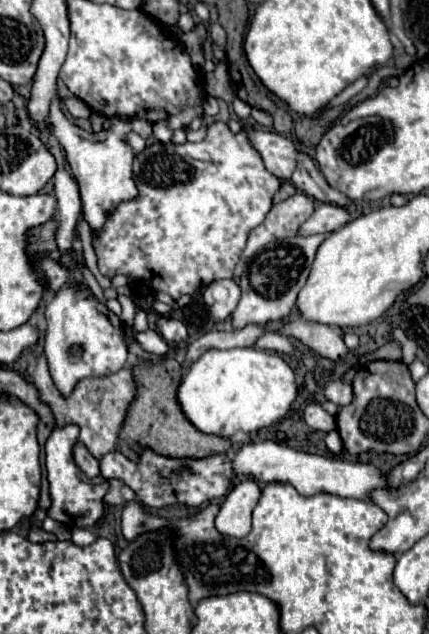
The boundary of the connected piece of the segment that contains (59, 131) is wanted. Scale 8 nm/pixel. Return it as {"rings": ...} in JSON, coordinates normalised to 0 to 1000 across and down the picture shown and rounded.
{"rings":[[[133,158],[119,167],[114,186],[124,196],[124,211],[138,221],[138,227],[152,233],[156,256],[184,290],[193,344],[207,350],[212,360],[235,360],[254,334],[273,328],[277,319],[319,309],[319,297],[310,293],[310,284],[305,284],[305,256],[315,249],[315,240],[296,227],[296,211],[305,208],[305,189],[291,183],[263,183],[254,205],[198,208],[156,189]]]}

